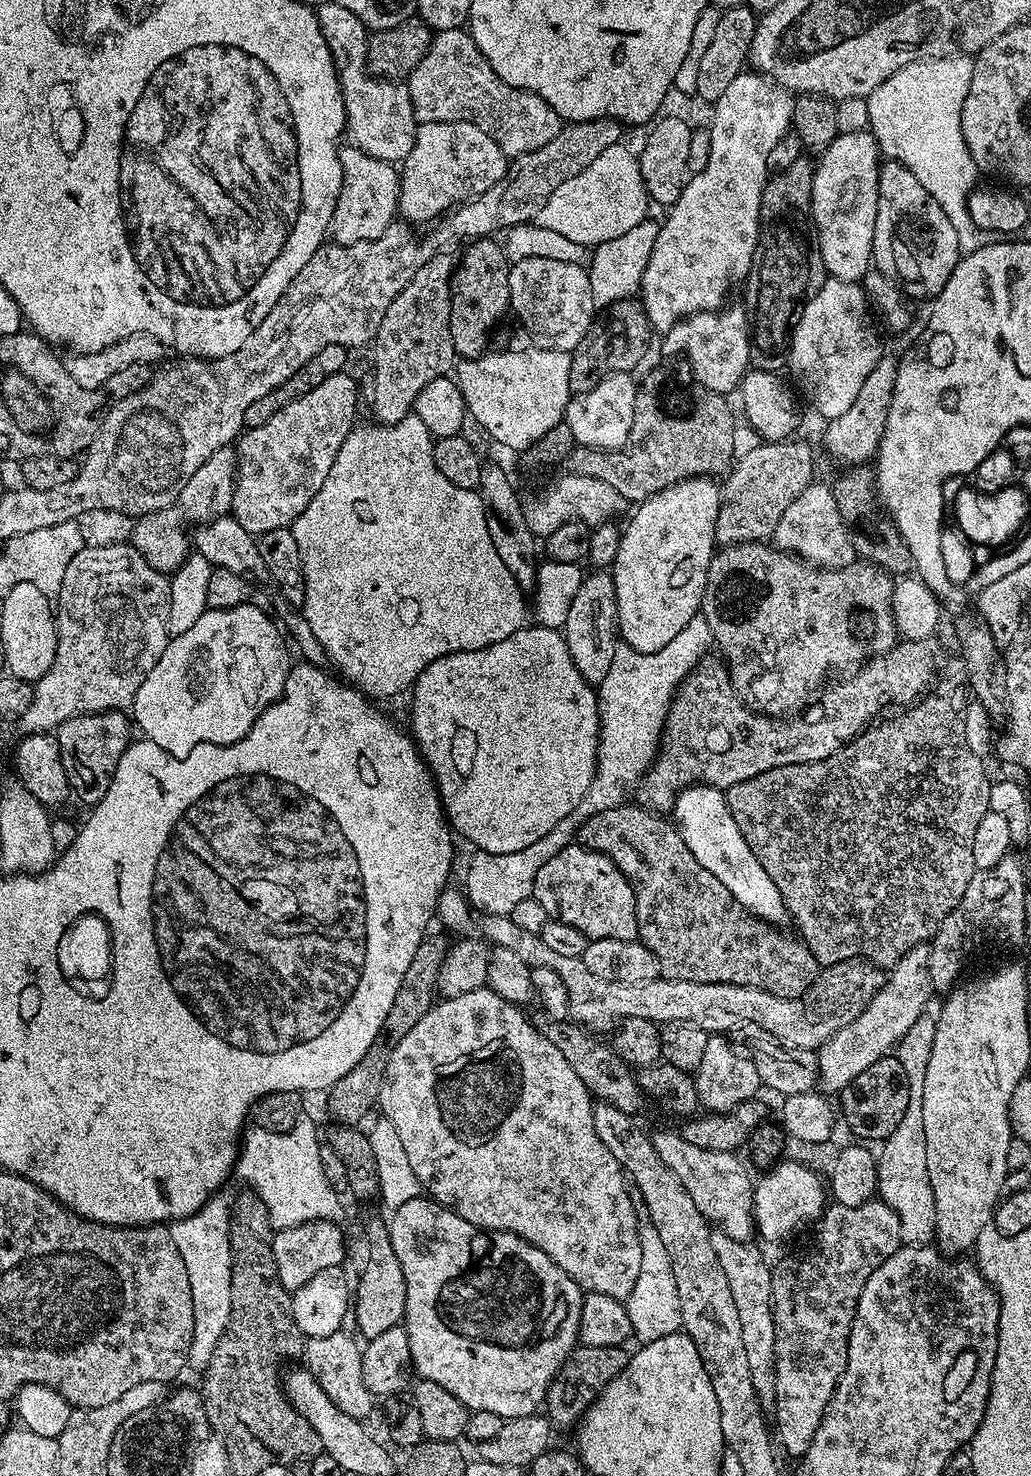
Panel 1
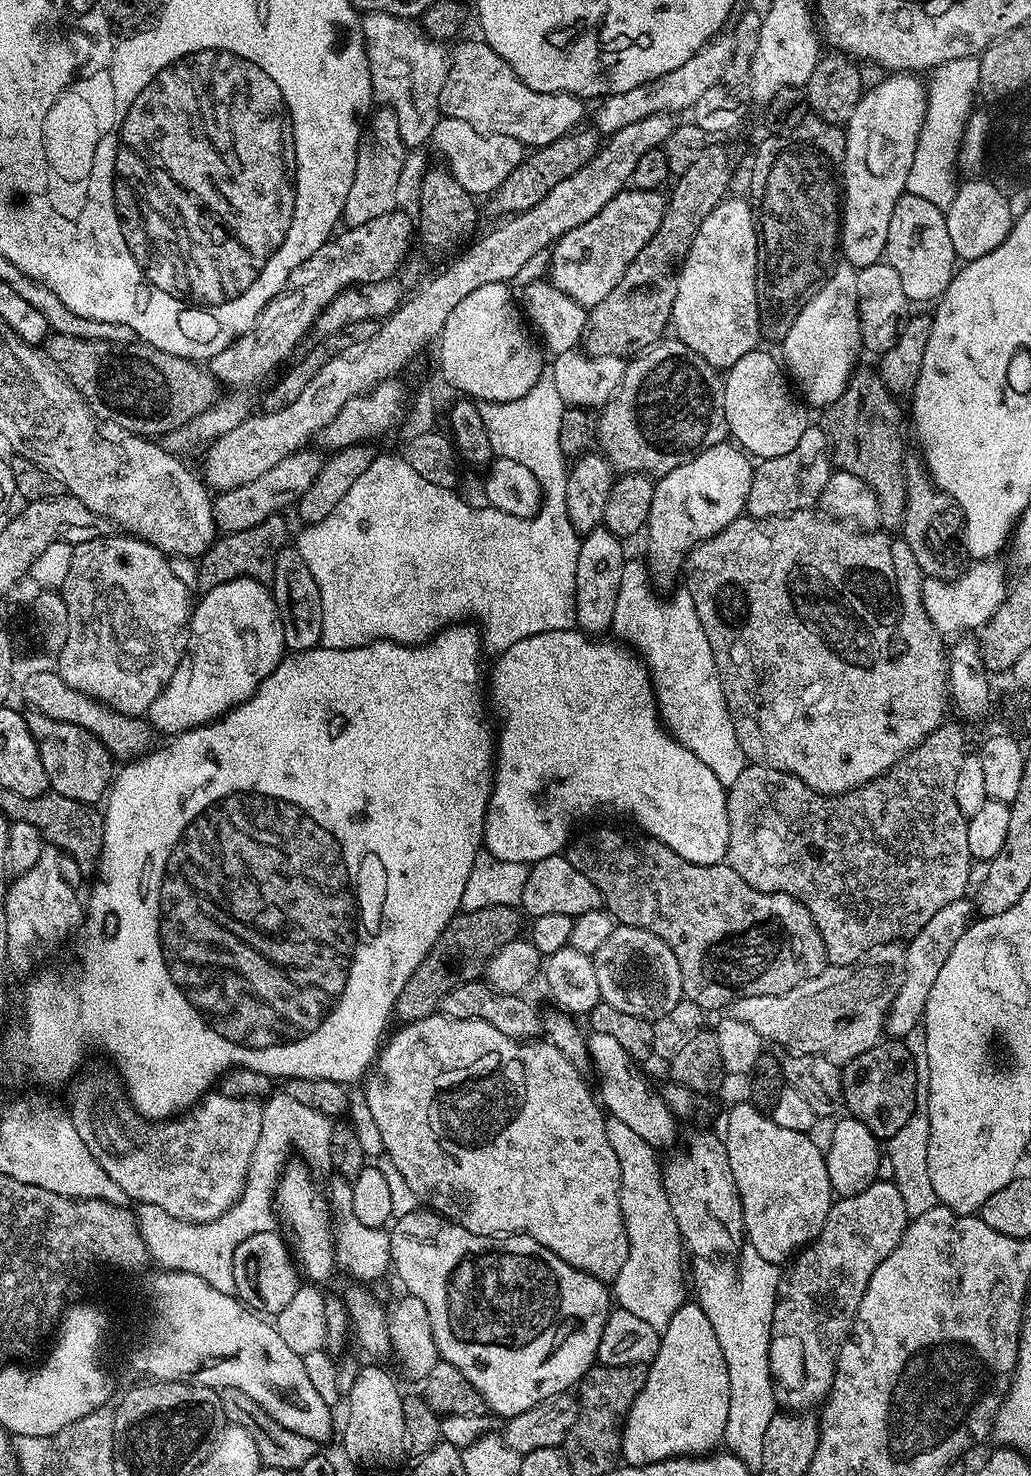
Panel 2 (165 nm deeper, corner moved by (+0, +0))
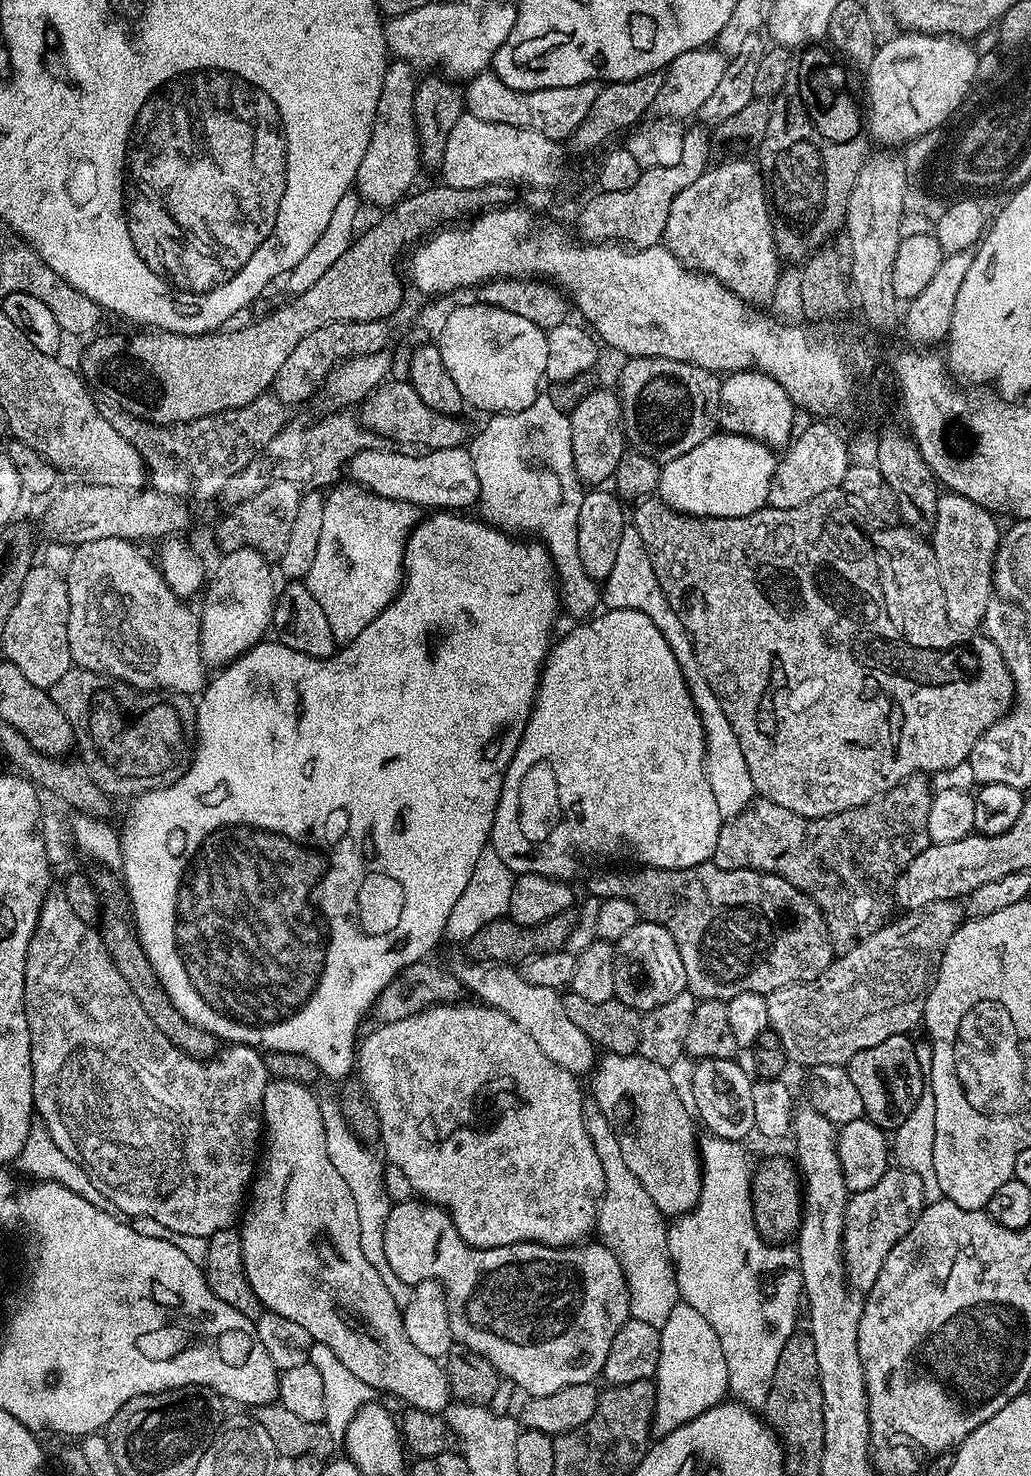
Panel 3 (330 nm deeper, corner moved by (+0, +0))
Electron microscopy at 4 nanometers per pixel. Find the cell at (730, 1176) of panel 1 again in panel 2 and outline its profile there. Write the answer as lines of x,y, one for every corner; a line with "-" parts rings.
592,1032
587,1037
587,1041
591,1067
596,1067
596,1076
600,1079
598,1100
605,1113
630,1126
630,1129
634,1130
651,1148
662,1150
662,1148
673,1147
672,1149
675,1149
677,1117
672,1115
659,1091
655,1087
652,1089
640,1077
640,1072
636,1069
639,1067
634,1063
632,1056
626,1054
621,1044
616,1039
609,1038
607,1034

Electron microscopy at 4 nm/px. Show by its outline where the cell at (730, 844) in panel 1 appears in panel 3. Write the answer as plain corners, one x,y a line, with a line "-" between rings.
609,608
577,624
580,625
570,629
557,644
555,641
544,657
540,669
540,687
536,689
528,725
504,775
490,847
498,854
498,858
502,858
502,862
506,862
513,874
533,872
557,878
568,878
571,874
579,848
585,848
588,852
617,852
649,868
689,868
709,863
716,849
722,823
720,801
718,793
710,790
704,769
704,727
692,696
688,693
688,683
684,681
678,658
674,658
674,650
670,650
670,642
662,638
662,630
658,630
658,626
654,626
646,614
633,608

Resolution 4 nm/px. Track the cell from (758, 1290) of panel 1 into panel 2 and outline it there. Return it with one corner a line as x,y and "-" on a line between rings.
696,1132
684,1152
679,1152
672,1154
677,1156
670,1157
668,1165
667,1162
663,1165
663,1182
687,1251
701,1256
704,1262
735,1257
746,1244
744,1211
723,1139
717,1133
715,1136
712,1132

